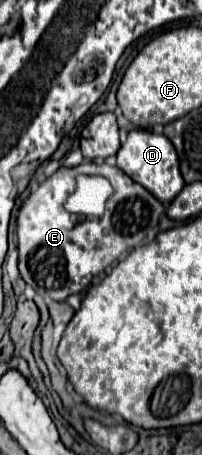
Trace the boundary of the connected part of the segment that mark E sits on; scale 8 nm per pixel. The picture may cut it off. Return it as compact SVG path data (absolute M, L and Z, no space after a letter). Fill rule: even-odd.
M84 161L78 167L60 167L48 177L22 205L18 215L18 251L20 251L20 275L36 289L36 293L54 301L66 301L68 295L80 293L90 287L92 279L110 267L124 251L136 247L148 229L158 225L164 205L144 187L134 183L118 167L106 163ZM78 175L102 175L110 179L114 195L106 203L102 217L90 219L84 215L70 215L64 203L74 191Z

